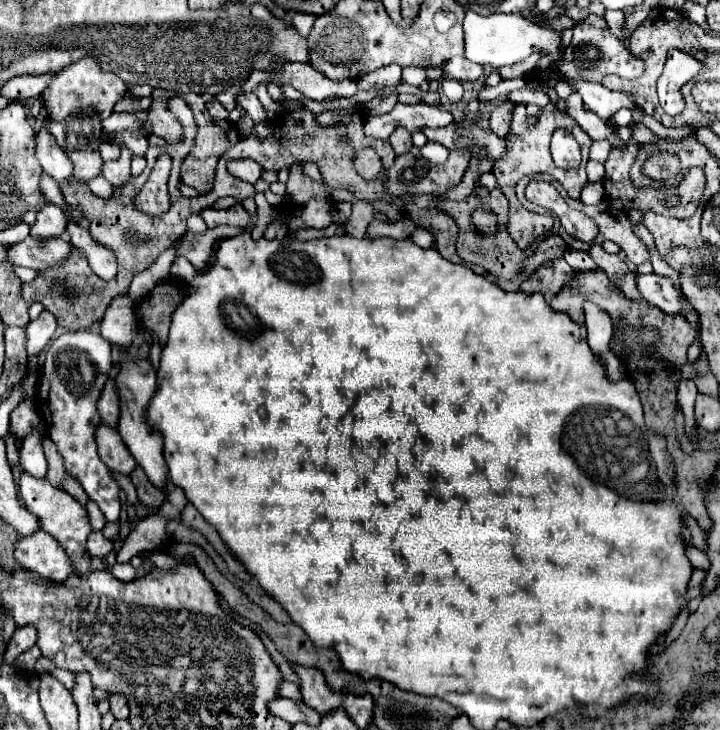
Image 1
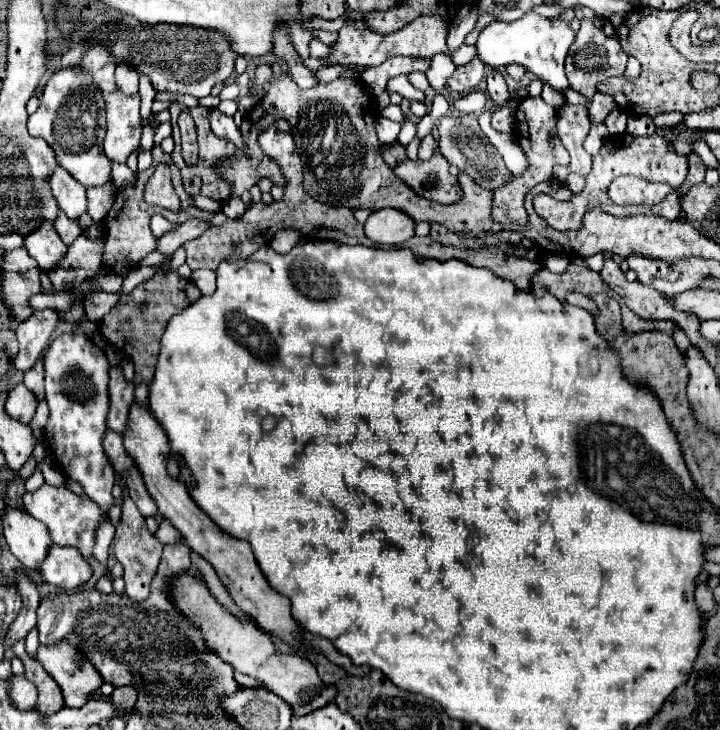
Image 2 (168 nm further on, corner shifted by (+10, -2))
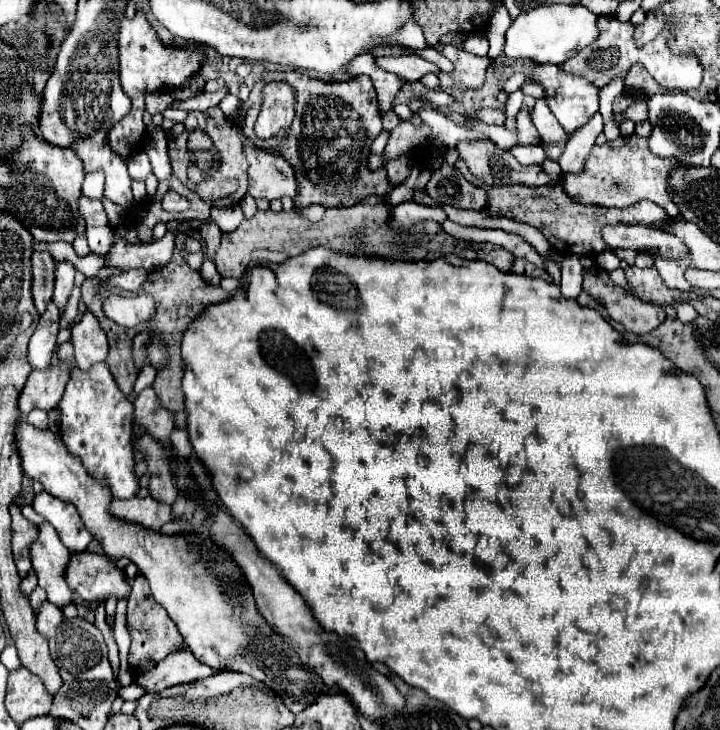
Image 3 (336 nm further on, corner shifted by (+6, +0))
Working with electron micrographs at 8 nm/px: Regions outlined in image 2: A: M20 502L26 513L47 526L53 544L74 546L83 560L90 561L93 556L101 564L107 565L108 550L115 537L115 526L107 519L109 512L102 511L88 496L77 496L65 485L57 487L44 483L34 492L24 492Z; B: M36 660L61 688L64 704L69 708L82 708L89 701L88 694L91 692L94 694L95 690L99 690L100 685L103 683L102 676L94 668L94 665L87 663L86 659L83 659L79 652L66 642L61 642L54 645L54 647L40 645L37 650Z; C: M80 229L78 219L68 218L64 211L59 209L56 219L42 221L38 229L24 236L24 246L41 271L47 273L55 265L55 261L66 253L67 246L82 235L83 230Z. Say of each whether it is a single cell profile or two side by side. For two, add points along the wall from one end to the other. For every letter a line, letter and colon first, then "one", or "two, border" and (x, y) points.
A: two, border (106, 518), (97, 526), (94, 532), (93, 555)
B: one
C: two, border (53, 221), (53, 227), (66, 247)

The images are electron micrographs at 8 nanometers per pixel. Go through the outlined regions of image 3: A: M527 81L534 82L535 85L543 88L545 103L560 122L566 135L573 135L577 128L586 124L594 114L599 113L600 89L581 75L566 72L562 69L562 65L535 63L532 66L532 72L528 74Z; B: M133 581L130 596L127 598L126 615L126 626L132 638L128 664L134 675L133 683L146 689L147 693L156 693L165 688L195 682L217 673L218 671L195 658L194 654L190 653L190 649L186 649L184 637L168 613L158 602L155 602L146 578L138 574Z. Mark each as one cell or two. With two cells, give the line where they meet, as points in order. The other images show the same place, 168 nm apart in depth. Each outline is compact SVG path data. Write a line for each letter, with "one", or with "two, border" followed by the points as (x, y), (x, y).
A: one
B: two, border (184, 647), (182, 646), (176, 651), (169, 653), (150, 669), (134, 676)

